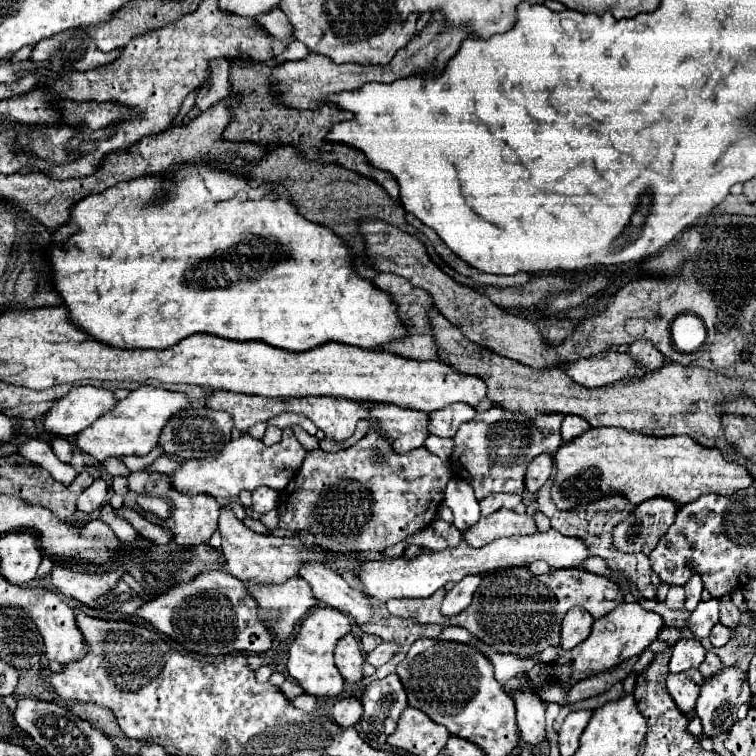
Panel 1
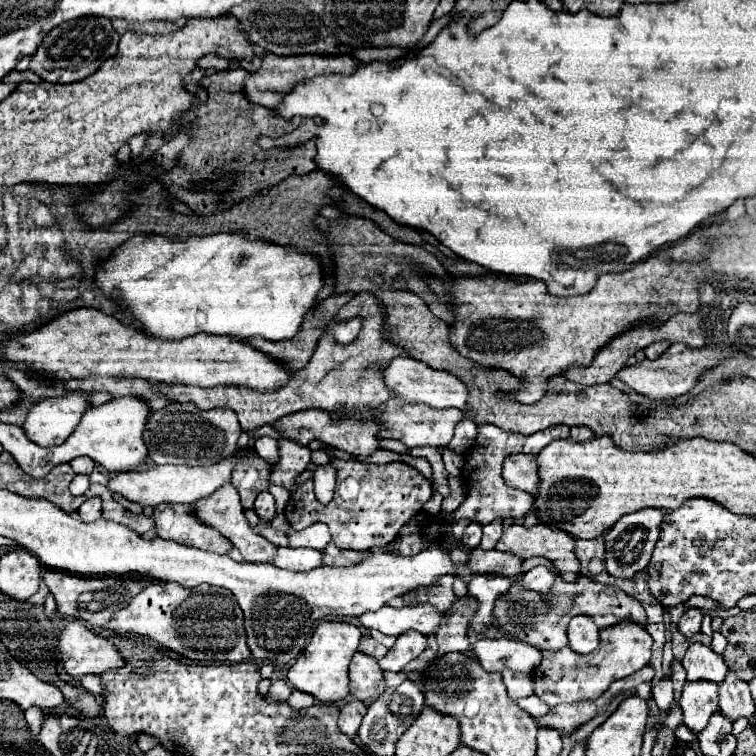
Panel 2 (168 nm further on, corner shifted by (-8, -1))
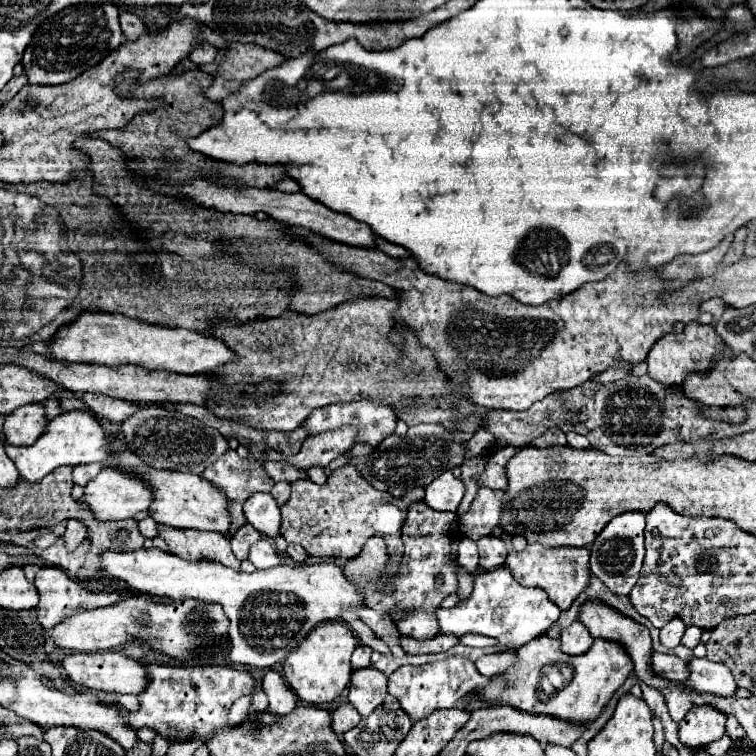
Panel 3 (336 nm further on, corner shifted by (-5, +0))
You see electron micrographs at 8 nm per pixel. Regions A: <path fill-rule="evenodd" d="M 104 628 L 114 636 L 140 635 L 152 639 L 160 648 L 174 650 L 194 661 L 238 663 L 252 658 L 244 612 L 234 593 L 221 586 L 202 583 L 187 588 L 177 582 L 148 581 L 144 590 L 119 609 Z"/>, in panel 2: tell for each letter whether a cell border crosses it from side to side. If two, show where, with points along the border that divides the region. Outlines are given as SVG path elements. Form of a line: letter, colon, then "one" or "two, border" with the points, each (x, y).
A: one

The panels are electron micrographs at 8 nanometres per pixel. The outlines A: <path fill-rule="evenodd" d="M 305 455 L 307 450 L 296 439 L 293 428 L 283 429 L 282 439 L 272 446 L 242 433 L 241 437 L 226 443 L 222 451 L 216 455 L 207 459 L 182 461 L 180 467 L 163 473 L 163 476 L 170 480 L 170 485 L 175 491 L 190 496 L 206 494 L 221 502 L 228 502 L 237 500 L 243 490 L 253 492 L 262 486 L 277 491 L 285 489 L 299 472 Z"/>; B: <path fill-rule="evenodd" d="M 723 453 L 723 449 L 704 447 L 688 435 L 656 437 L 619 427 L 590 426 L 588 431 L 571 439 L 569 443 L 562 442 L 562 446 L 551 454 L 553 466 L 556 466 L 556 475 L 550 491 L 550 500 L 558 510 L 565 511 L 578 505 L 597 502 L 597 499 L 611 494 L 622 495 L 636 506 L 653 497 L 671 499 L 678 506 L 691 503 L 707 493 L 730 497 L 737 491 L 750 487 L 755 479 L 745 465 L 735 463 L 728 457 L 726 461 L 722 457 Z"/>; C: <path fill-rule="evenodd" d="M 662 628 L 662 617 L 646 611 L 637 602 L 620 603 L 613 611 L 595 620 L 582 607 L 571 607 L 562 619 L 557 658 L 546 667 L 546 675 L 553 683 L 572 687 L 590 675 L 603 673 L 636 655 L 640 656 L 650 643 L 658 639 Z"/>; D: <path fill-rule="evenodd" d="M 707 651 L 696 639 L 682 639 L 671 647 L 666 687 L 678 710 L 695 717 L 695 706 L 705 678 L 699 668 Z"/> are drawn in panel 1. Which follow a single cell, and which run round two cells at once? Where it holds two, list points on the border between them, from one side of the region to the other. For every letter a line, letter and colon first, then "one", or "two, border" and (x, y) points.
A: one
B: one
C: two, border (595, 620), (587, 637), (578, 644), (569, 649), (558, 647)
D: two, border (698, 668), (693, 667), (679, 672), (671, 672)

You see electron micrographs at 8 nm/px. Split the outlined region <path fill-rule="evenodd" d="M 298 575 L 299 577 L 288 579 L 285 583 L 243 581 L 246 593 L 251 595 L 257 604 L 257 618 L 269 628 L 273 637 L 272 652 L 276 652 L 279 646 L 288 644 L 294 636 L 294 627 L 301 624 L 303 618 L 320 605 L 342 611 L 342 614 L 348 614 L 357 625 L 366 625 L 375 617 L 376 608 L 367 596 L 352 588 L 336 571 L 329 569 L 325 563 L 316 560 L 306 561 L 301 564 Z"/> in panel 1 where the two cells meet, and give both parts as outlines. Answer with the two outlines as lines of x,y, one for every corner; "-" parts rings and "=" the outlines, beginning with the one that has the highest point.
306,561
301,564
298,575
310,583
321,606
348,614
357,625
366,625
375,617
376,608
367,596
352,588
325,563
=
303,577
288,579
285,583
255,583
255,581
243,581
246,593
251,595
258,607
257,618
269,628
273,637
272,652
276,652
279,646
288,644
294,636
294,627
303,622
303,618
320,606
320,602
315,597
310,583

